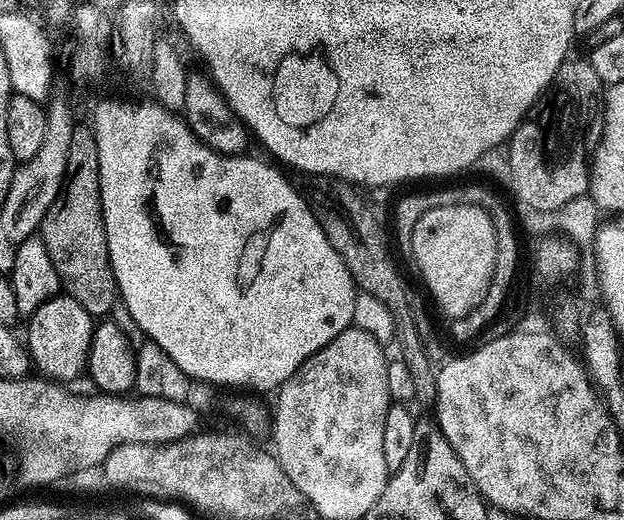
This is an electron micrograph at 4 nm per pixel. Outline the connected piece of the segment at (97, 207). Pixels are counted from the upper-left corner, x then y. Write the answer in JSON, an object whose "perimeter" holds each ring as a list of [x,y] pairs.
{"perimeter":[[[73,127],[70,134],[70,151],[66,153],[66,174],[60,187],[58,198],[46,210],[38,229],[42,242],[46,242],[46,250],[50,254],[50,262],[54,262],[54,270],[58,270],[60,287],[63,295],[74,298],[82,310],[86,310],[93,318],[104,318],[111,313],[118,302],[114,270],[110,266],[110,254],[106,242],[106,226],[102,214],[102,198],[100,197],[100,171],[98,170],[98,142],[96,133],[91,127]]]}

